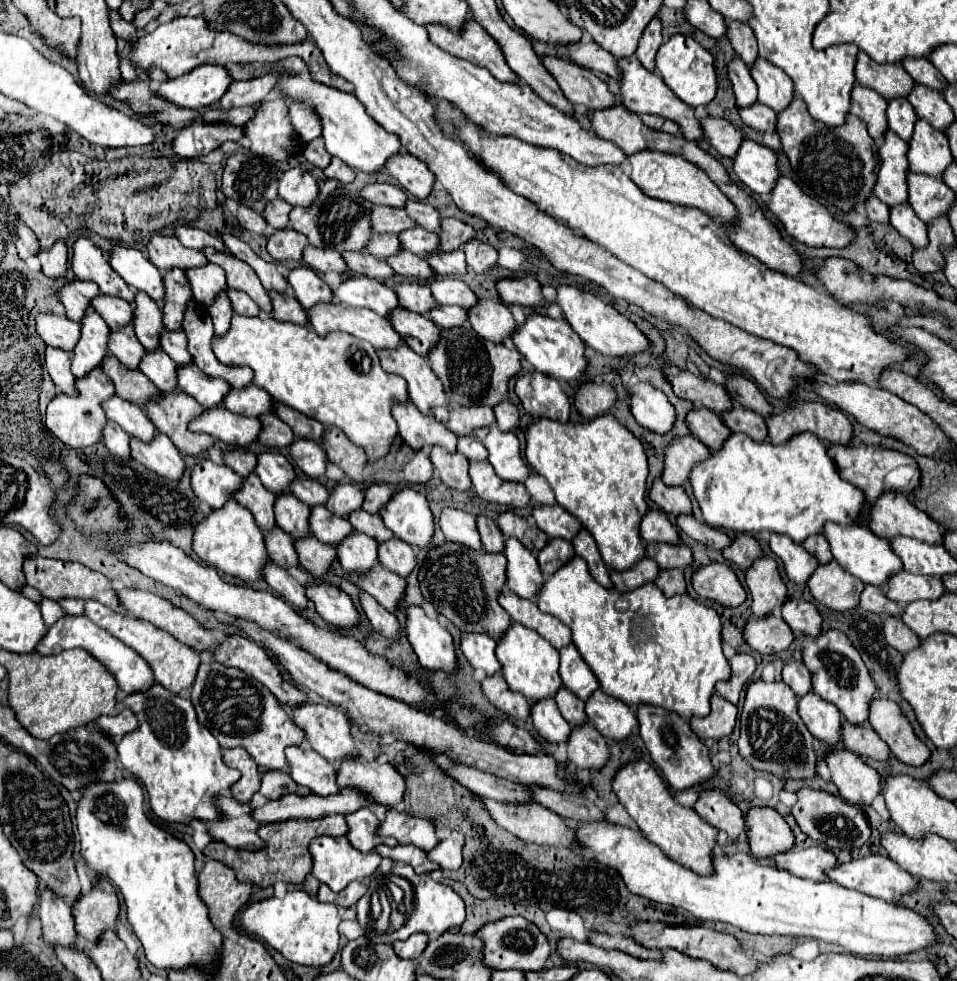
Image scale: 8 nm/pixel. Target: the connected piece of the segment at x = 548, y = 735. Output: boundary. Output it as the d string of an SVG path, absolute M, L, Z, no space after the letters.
M536 703L536 707L532 707L532 721L534 721L534 729L538 731L538 735L546 741L546 743L566 743L570 733L572 733L572 725L560 715L560 711L556 711L556 703Z

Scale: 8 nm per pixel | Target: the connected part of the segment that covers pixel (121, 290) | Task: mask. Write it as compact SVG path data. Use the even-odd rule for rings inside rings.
M78 239L74 243L72 269L74 269L78 279L96 283L100 287L100 293L116 295L128 303L134 303L136 293L112 269L112 265L104 259L102 251L98 247L94 247L88 239Z

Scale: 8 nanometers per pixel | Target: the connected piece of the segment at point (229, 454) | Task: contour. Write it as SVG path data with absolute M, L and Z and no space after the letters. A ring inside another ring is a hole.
M228 449L224 451L224 461L230 469L234 469L242 479L246 479L250 473L256 471L256 455L248 449L244 451L234 451L234 449Z

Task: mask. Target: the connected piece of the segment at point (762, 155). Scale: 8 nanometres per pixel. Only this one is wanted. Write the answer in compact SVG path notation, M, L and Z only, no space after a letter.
M744 139L734 157L734 173L750 191L768 195L768 191L772 191L772 183L778 179L776 153L764 145Z

